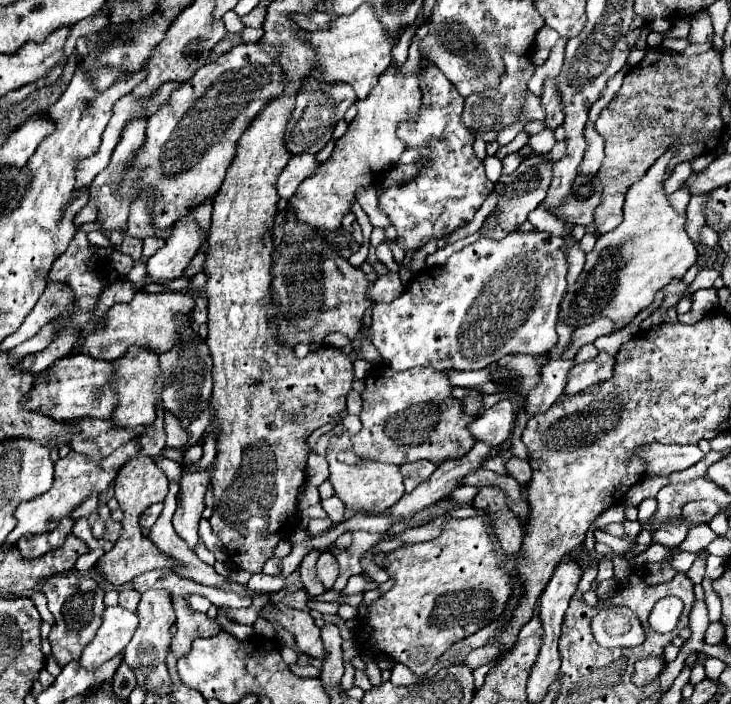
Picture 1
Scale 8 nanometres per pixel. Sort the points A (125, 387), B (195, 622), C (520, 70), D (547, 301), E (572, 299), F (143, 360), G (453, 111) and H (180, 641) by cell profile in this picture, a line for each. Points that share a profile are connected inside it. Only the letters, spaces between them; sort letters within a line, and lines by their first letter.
A F
B H
C
D
E
G

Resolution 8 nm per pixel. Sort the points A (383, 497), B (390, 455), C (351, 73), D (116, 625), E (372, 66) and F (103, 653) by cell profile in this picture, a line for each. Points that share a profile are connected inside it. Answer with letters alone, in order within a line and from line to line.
A
B
C E
D F

